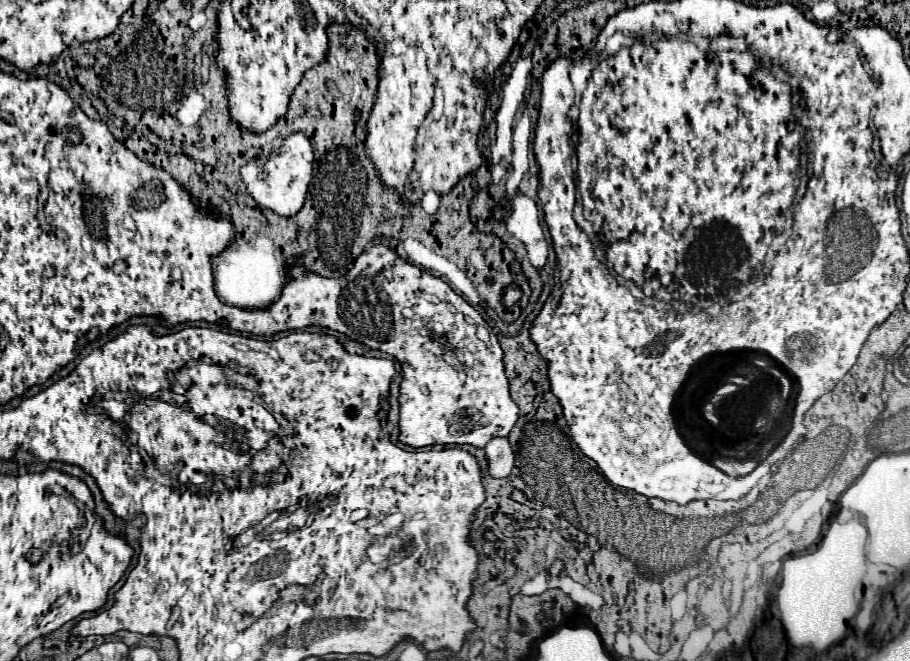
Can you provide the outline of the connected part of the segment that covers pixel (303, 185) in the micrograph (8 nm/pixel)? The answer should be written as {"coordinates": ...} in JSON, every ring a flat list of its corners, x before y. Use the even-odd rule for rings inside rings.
{"coordinates":[[296,133,296,135,284,139,281,145,277,145,272,149,268,161,264,166,265,168,259,173,259,175,265,173,267,175,266,178,259,178,256,171,249,172,249,169,243,169,243,167,241,175,244,175,243,179,248,193,260,205,272,209,278,215,292,217,304,205,304,197,306,197,308,185,312,181,312,163,314,163,314,147,312,147,310,139,304,133]]}

